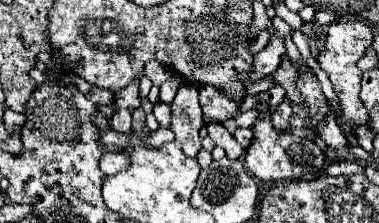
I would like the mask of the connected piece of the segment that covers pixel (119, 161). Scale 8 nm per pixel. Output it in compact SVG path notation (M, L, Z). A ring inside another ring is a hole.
M104 153L100 158L100 169L107 176L112 176L128 168L130 160L122 153Z

